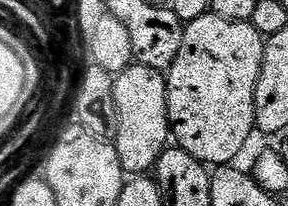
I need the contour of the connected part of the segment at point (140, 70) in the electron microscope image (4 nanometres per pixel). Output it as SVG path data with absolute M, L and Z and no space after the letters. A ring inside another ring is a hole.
M133 64L114 75L113 100L116 101L117 132L113 141L124 175L143 176L154 171L157 160L172 141L167 107L167 76L164 71Z

